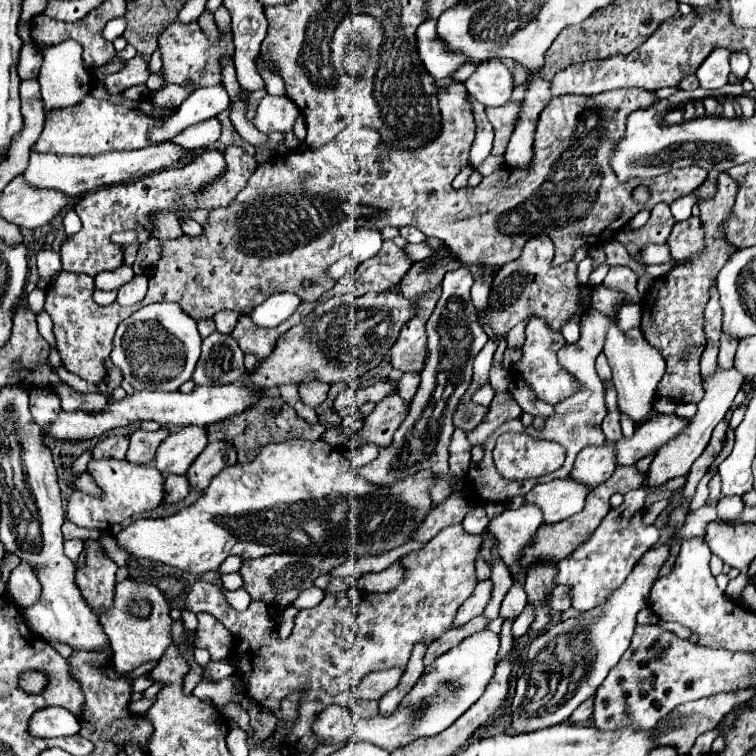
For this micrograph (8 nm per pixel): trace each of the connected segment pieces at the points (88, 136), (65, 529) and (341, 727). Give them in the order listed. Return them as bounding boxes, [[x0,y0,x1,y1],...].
[[33,94,177,156],[61,520,100,540],[311,630,499,752]]

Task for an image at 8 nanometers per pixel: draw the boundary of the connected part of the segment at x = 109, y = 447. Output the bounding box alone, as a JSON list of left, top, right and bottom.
[93,436,129,458]

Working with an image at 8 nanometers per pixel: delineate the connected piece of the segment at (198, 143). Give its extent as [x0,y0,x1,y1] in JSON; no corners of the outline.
[173,116,221,150]

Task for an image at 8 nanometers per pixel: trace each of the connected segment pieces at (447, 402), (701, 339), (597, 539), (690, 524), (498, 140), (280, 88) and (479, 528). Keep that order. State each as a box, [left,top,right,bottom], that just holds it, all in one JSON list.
[[359,266,489,490],[641,172,737,402],[555,488,659,610],[679,504,717,540],[487,100,521,156],[255,60,286,96],[463,506,489,534]]

